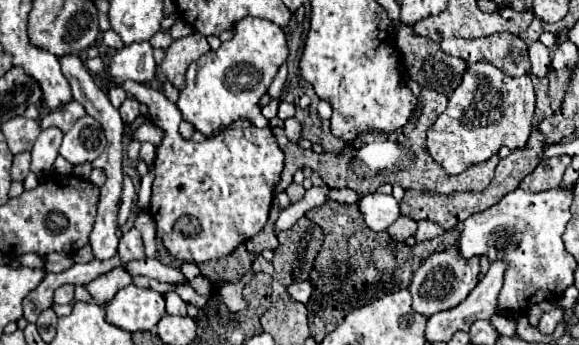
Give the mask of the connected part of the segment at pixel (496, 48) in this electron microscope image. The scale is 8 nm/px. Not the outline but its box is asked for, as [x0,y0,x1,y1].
[440,33,530,77]

